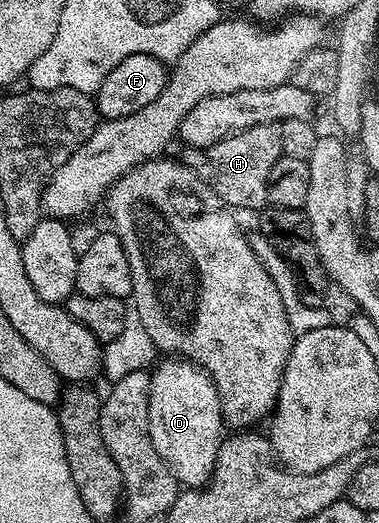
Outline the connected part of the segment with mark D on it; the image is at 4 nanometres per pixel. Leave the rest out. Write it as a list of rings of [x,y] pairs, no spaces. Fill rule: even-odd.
[[[161,361],[150,370],[149,435],[153,439],[153,447],[157,447],[157,455],[161,455],[180,486],[206,486],[215,470],[217,451],[225,436],[223,408],[215,384],[210,373],[191,361]]]

